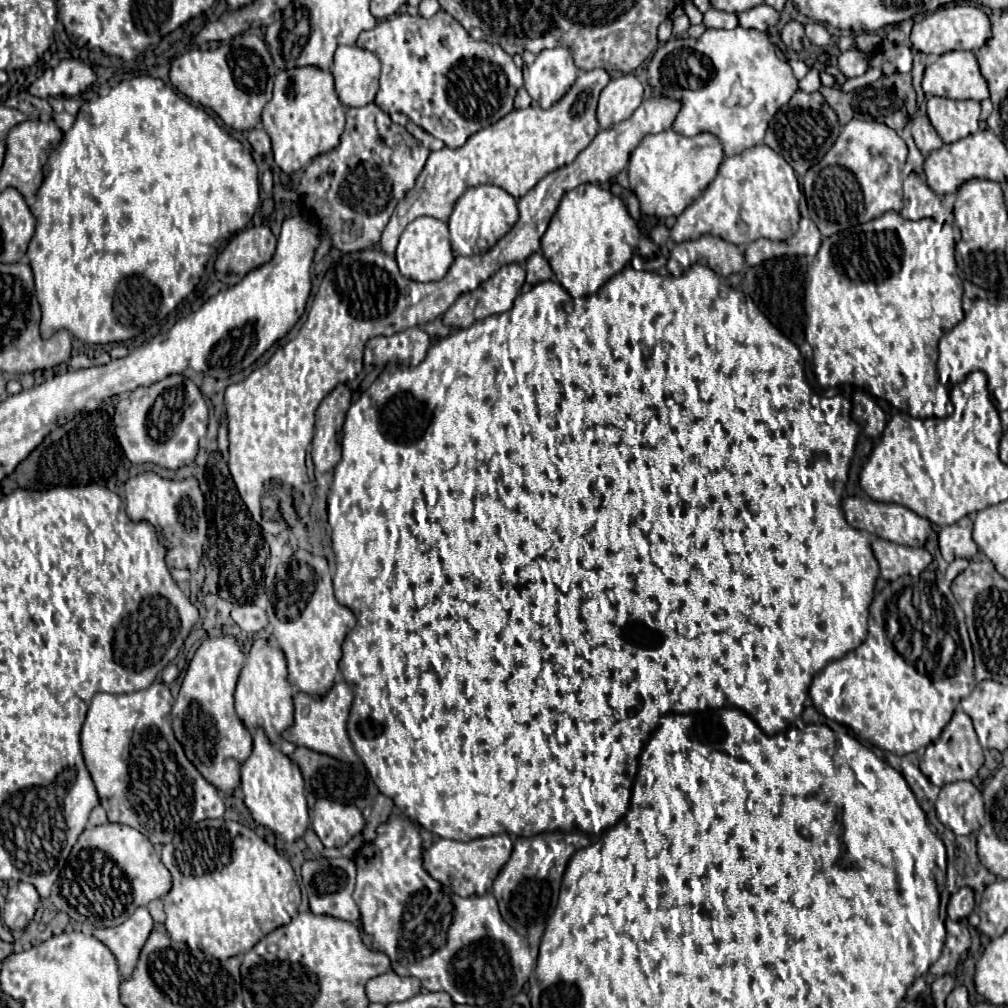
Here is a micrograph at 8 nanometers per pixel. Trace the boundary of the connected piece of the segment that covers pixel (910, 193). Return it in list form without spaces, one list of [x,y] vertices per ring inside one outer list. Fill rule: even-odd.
[[[909,174],[903,184],[903,210],[899,212],[907,220],[921,220],[921,218],[935,218],[939,220],[945,216],[945,206],[937,198],[937,194],[927,186],[925,178],[919,174]]]

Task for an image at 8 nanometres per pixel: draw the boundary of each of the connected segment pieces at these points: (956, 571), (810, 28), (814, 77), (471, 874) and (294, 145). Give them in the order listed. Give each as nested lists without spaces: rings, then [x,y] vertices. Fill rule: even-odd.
[[[957,558],[957,560],[953,560],[951,564],[949,564],[949,568],[947,568],[947,572],[945,572],[945,580],[947,582],[951,582],[955,576],[959,576],[965,568],[967,568],[967,560],[965,558]]]
[[[809,22],[805,26],[805,34],[815,46],[827,46],[831,42],[831,34],[827,32],[827,28],[823,24],[817,24],[817,22]]]
[[[811,68],[809,74],[799,82],[799,88],[805,92],[815,92],[815,90],[819,90],[819,86],[821,86],[821,78],[819,78],[817,68]]]
[[[497,834],[489,838],[475,838],[469,842],[457,842],[457,840],[443,840],[431,844],[429,850],[423,854],[423,868],[429,872],[431,878],[447,886],[451,892],[459,896],[483,896],[487,890],[491,890],[493,880],[505,866],[513,852],[513,842],[509,834]]]
[[[317,66],[281,70],[275,78],[273,98],[263,108],[261,124],[271,138],[275,162],[285,174],[295,174],[307,168],[313,158],[335,148],[339,144],[339,136],[343,134],[345,116],[343,104],[333,88],[331,72]]]

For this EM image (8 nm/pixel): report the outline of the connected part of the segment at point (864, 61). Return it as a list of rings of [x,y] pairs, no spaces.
[[[849,50],[843,52],[839,58],[839,70],[847,76],[847,78],[855,78],[855,76],[863,76],[869,70],[869,58],[859,52],[859,50]]]

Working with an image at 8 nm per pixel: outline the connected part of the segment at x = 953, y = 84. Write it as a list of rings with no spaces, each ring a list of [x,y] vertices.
[[[947,52],[939,56],[937,62],[929,64],[923,76],[925,94],[937,94],[953,100],[985,100],[989,98],[989,88],[981,70],[977,68],[975,54],[967,52]]]

